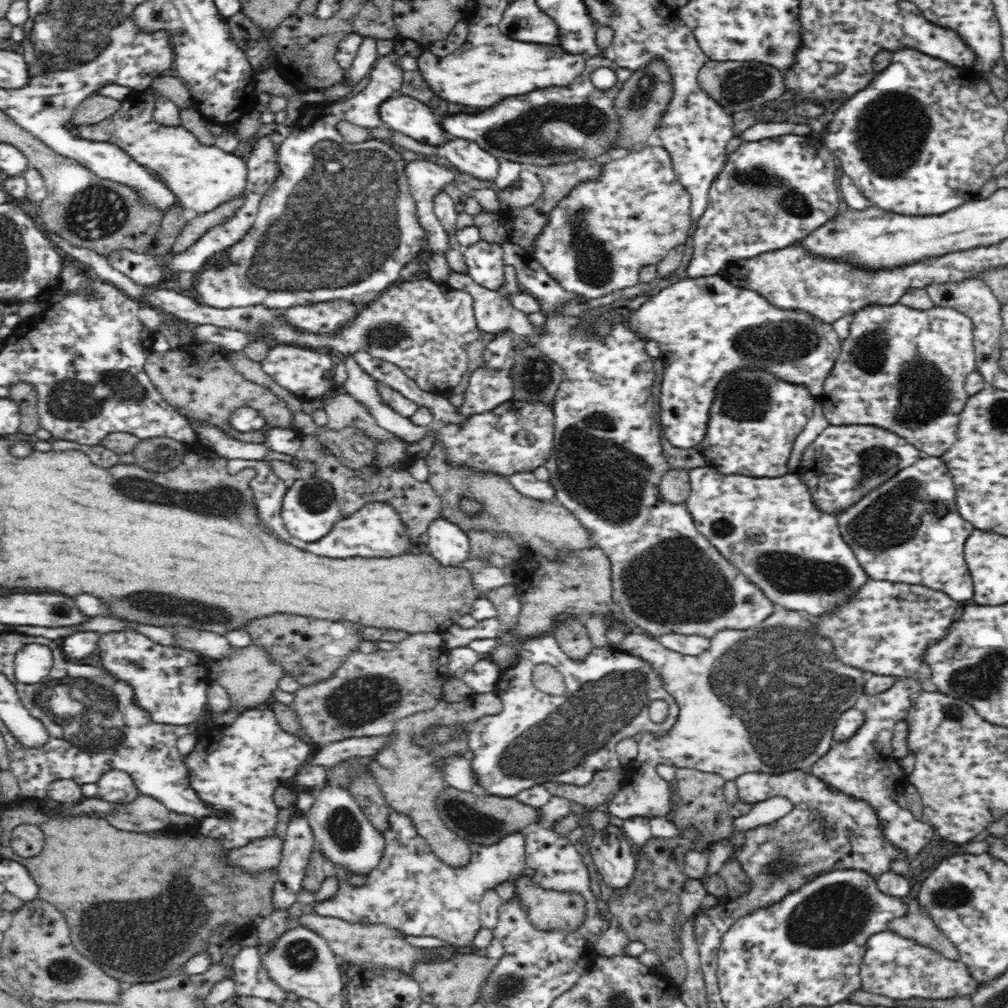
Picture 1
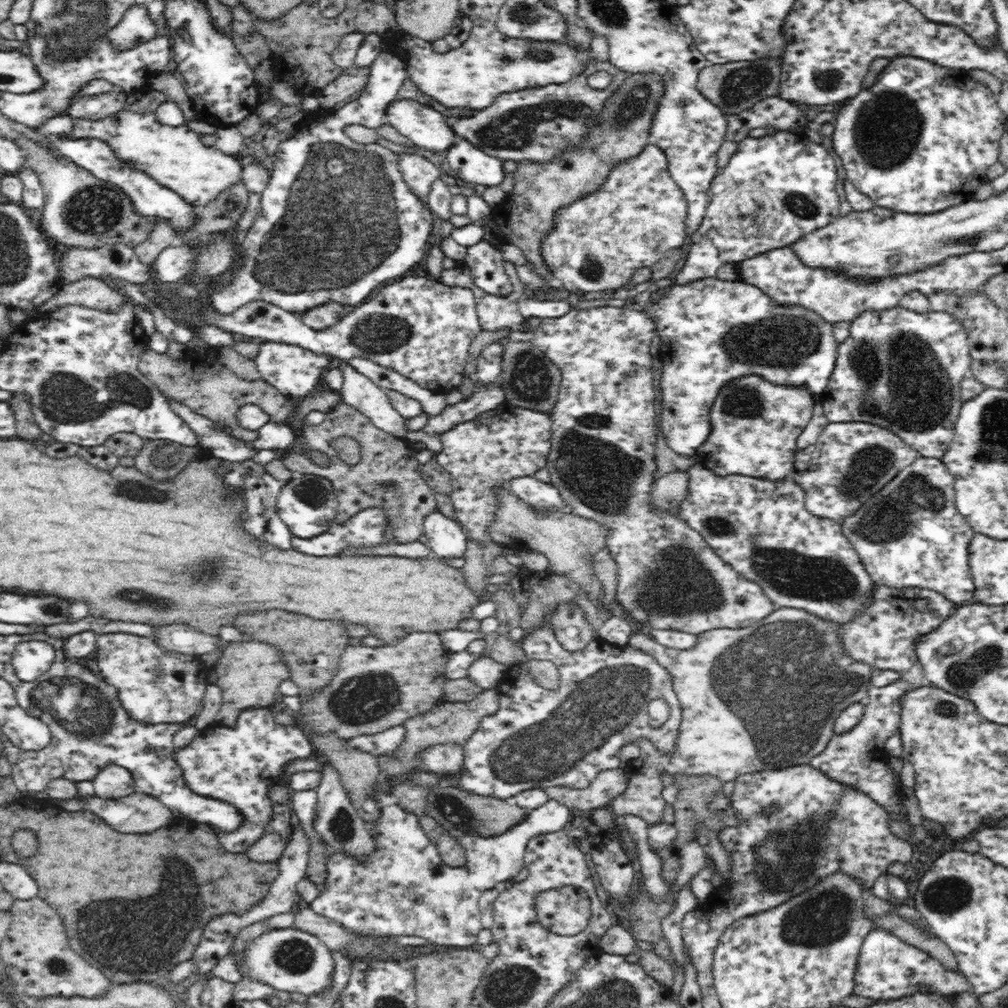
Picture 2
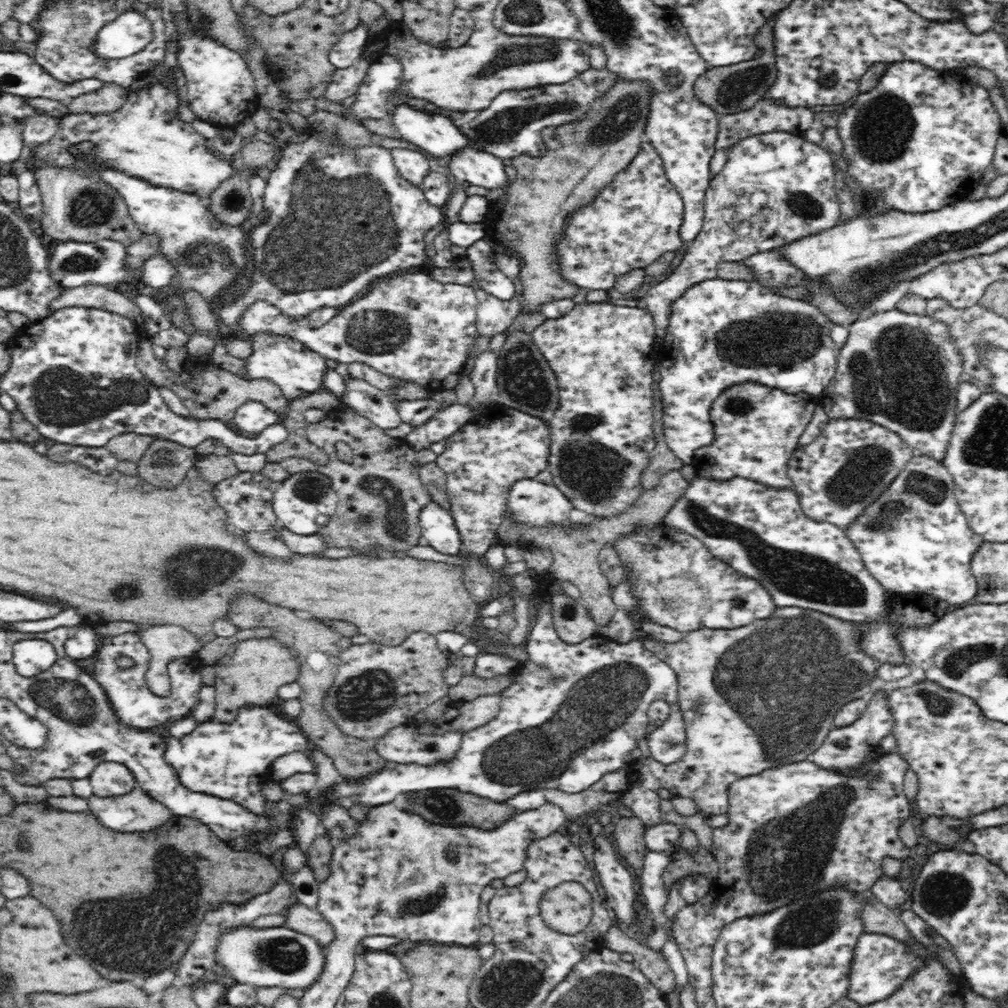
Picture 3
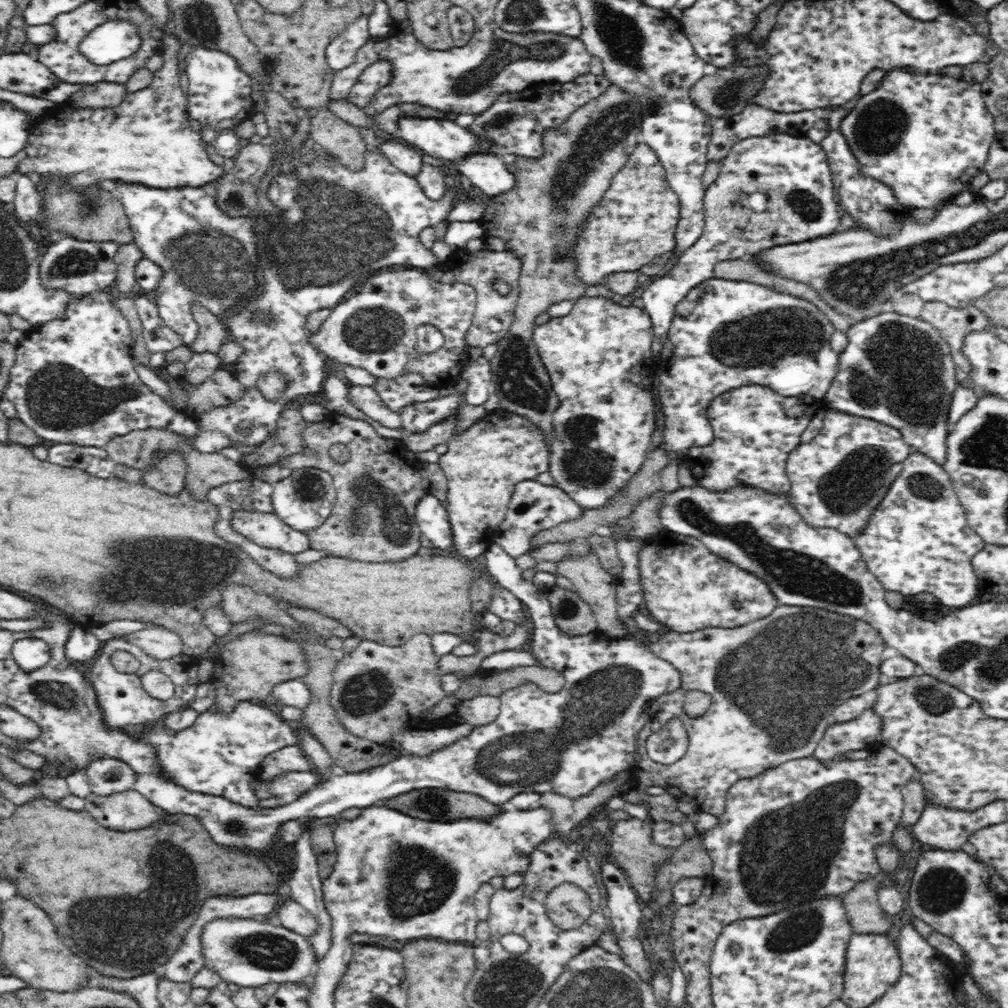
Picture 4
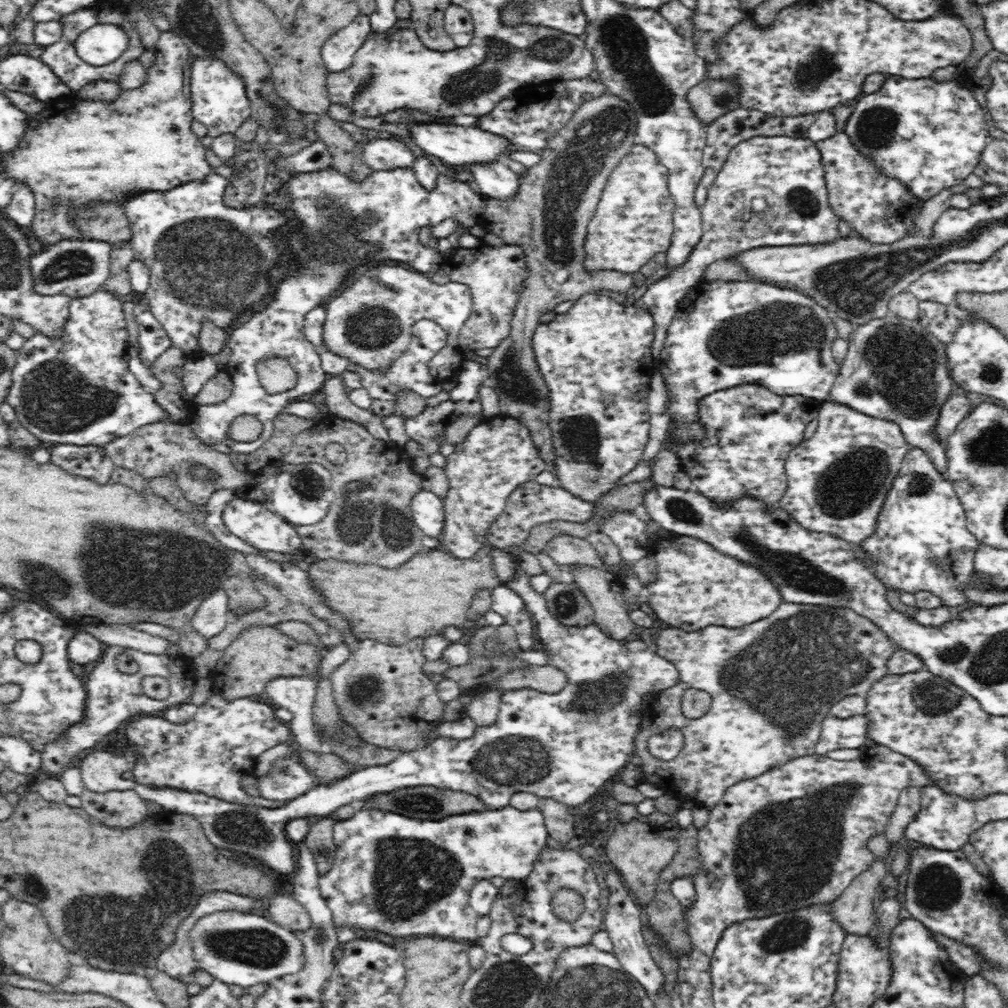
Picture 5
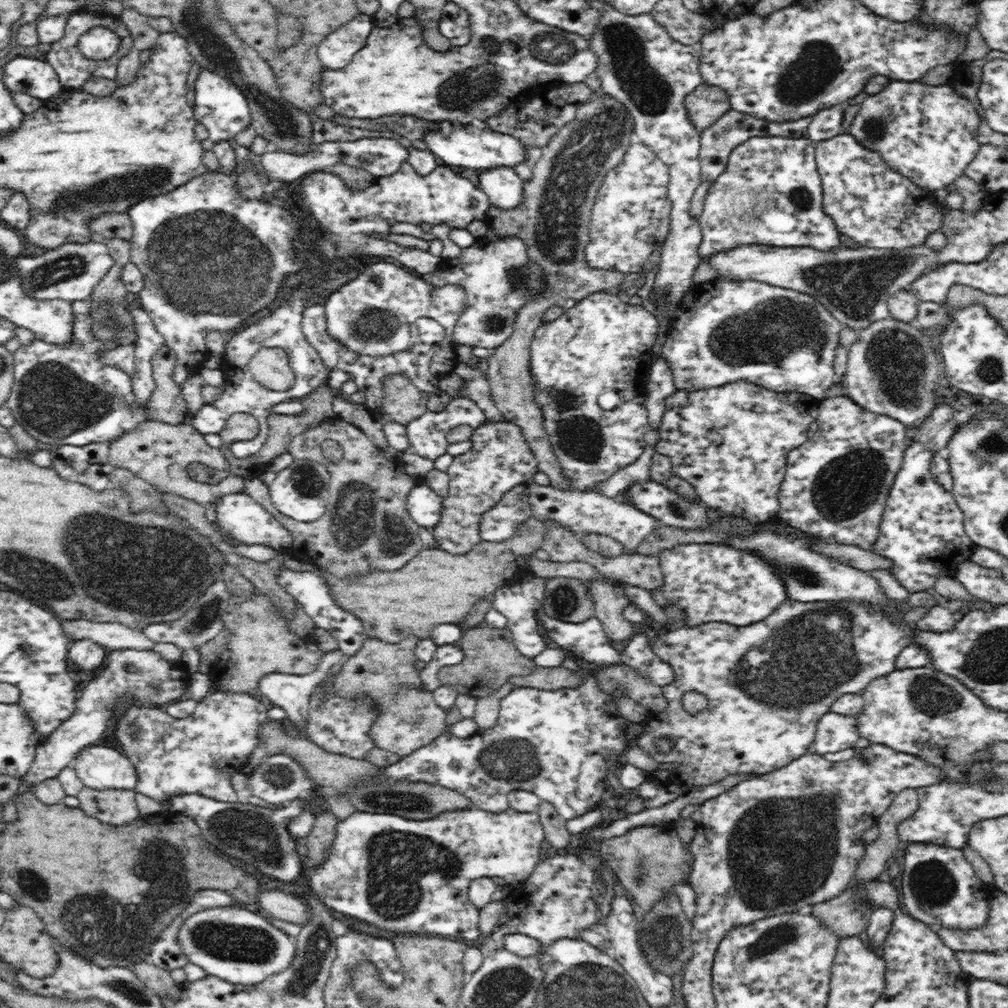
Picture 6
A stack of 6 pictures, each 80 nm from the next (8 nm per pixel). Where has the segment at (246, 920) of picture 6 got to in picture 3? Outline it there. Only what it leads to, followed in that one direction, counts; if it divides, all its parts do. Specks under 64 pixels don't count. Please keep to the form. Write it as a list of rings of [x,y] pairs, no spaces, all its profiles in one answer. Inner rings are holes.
[[[240,926],[220,934],[214,946],[214,964],[221,966],[225,974],[234,978],[237,984],[306,991],[324,968],[325,949],[320,946],[321,943],[312,936],[299,934],[284,926]]]

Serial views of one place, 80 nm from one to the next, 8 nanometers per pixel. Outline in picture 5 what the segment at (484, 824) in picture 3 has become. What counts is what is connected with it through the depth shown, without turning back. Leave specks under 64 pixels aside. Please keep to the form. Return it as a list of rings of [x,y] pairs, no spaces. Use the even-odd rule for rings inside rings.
[[[412,786],[410,788],[396,788],[392,792],[382,792],[368,796],[358,802],[358,810],[380,810],[382,812],[400,813],[411,819],[418,820],[440,820],[450,814],[466,814],[466,812],[482,812],[486,808],[484,803],[476,797],[444,788],[434,786]]]

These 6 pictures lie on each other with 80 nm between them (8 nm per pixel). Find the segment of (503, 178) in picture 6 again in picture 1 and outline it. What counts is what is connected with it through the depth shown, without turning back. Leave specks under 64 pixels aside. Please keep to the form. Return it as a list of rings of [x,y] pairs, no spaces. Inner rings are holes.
[[[452,138],[443,146],[443,163],[459,175],[466,173],[474,179],[488,182],[494,182],[498,177],[501,160],[482,150],[480,145],[466,139]]]

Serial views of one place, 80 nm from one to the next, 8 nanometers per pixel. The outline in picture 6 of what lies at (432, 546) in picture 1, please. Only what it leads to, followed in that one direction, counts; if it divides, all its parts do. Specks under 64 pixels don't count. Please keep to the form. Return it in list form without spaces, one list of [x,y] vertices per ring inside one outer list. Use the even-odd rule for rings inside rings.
[[[420,482],[406,494],[405,509],[417,526],[432,529],[441,522],[443,497],[438,496],[426,483]]]

